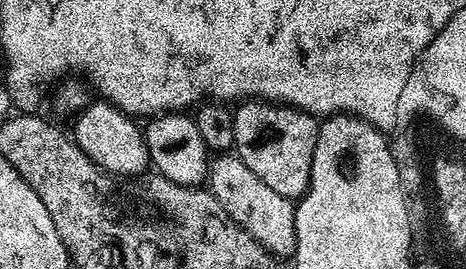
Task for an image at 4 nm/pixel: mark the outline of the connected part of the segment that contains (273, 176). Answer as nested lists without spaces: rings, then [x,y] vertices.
[[[253,97],[236,104],[233,124],[235,125],[233,146],[243,165],[253,170],[269,188],[275,189],[279,197],[287,197],[294,201],[300,199],[309,188],[319,130],[318,116],[308,115],[298,107],[287,107]]]

